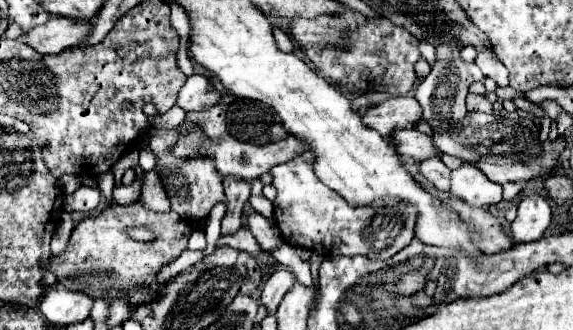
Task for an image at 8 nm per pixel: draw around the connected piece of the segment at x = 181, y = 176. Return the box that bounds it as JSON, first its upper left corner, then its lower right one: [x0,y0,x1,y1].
[149,122,225,220]

